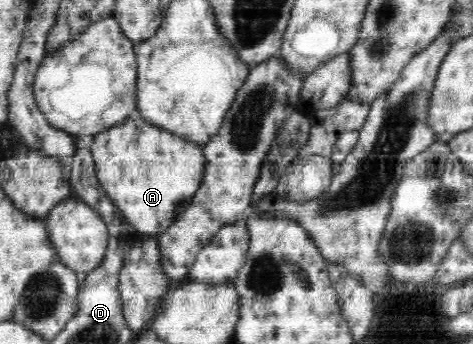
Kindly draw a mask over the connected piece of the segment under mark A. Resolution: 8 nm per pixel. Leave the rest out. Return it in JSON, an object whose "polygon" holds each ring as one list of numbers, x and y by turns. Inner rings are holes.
{"polygon":[[138,114,94,135,90,152,103,190,122,210,131,229,145,237,161,233,175,222,177,210,193,200,205,176,202,146,151,125]]}

